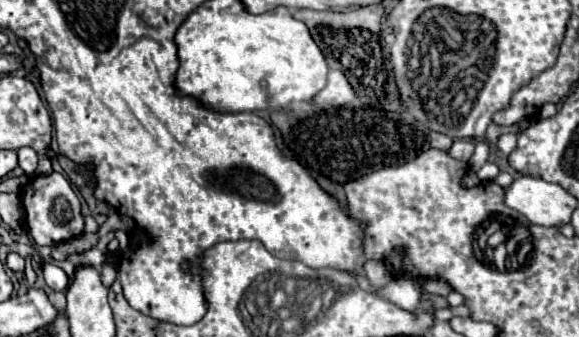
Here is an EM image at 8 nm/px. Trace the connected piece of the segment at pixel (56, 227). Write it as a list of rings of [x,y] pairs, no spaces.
[[[51,173],[47,177],[33,177],[21,191],[25,223],[37,245],[55,245],[79,237],[85,229],[85,217],[81,213],[81,201],[73,191],[71,183],[61,173]]]

